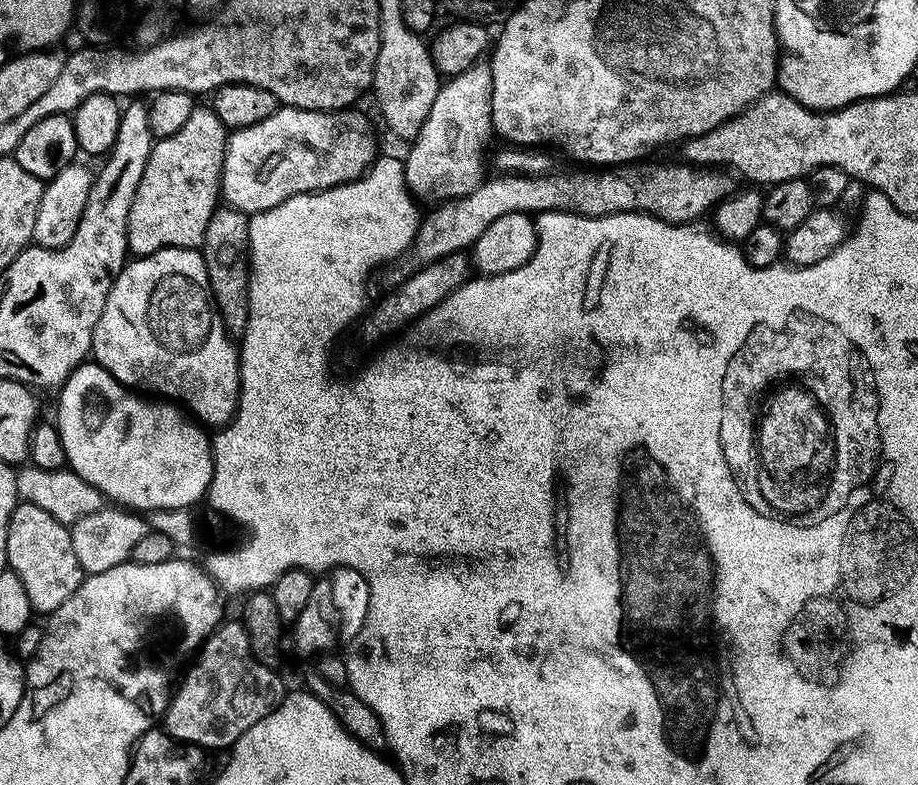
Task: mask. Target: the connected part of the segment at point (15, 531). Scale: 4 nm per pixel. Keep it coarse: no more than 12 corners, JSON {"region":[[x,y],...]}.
{"region":[[17,505],[9,567],[35,613],[50,616],[83,580],[71,531]]}

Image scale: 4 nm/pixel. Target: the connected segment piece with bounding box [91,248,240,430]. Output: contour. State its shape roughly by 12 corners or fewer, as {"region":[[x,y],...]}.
{"region":[[163,248],[113,279],[91,355],[125,388],[231,424],[240,380],[164,380],[138,322],[148,290],[212,298],[204,257]]}

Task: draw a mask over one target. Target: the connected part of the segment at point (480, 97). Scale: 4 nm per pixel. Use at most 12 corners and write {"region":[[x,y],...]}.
{"region":[[492,65],[445,79],[403,157],[417,197],[473,192],[492,127]]}

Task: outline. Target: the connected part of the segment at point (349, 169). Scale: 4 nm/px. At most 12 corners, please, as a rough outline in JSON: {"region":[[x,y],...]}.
{"region":[[280,106],[235,129],[223,199],[242,213],[350,184],[376,159],[356,110]]}

